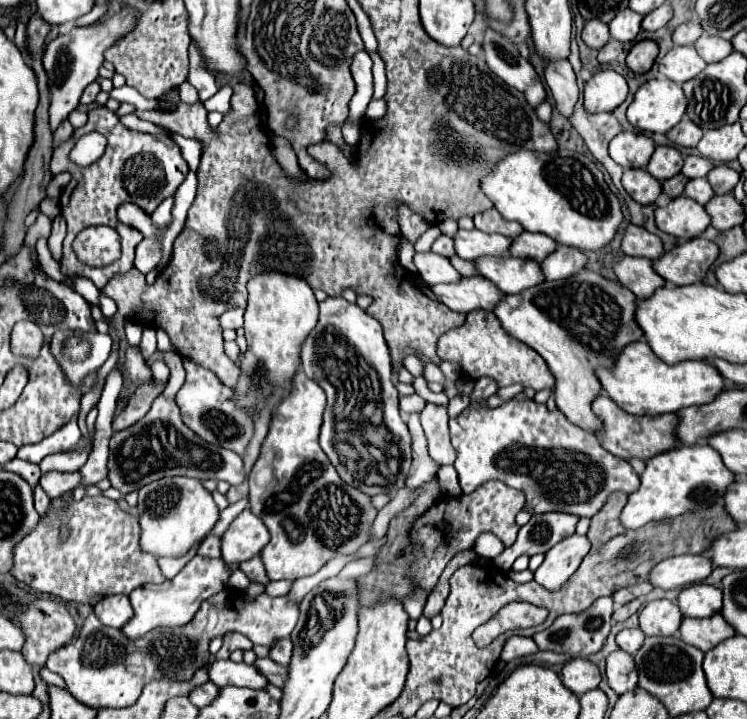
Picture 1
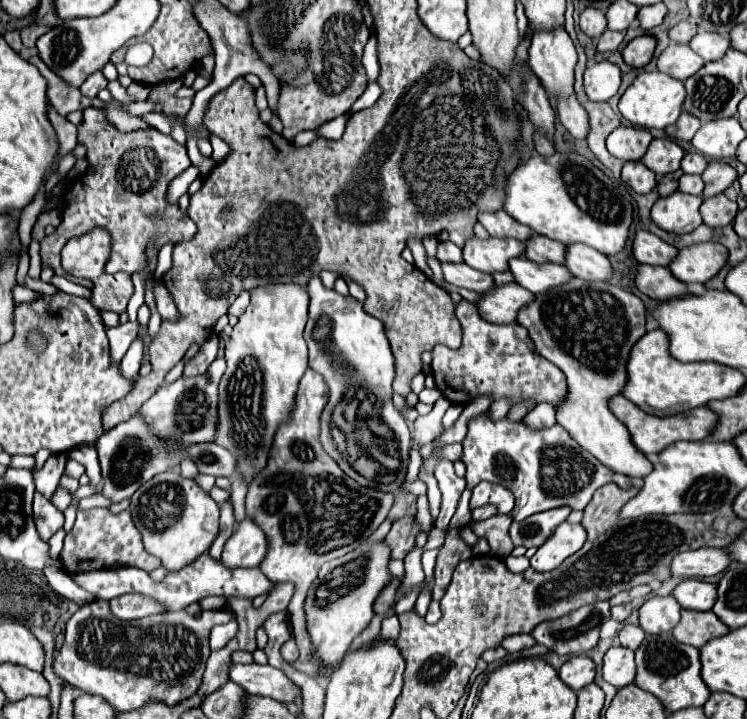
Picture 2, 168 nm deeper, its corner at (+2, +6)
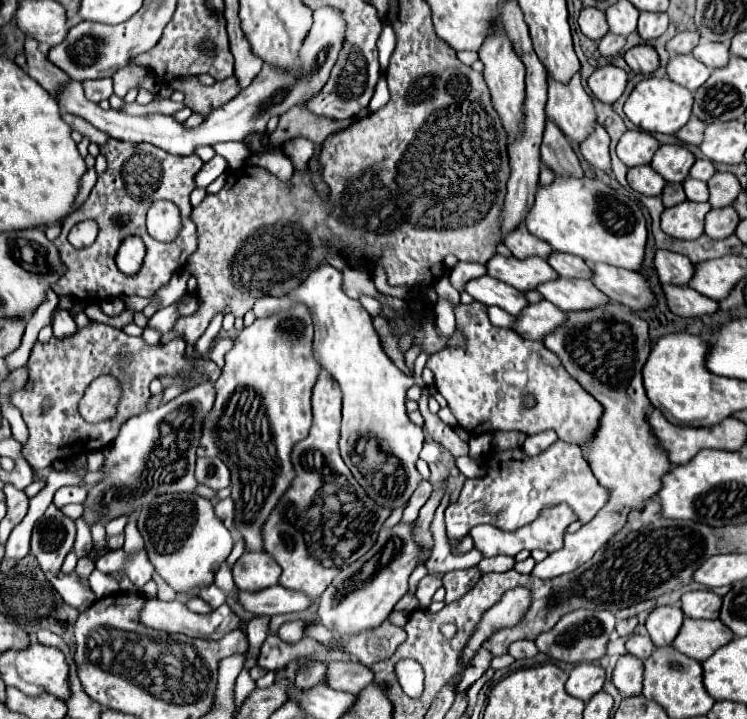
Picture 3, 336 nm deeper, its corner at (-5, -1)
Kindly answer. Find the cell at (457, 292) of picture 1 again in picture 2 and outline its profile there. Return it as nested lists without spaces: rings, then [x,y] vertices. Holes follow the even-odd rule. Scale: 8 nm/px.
[[[509,282],[483,292],[481,300],[477,300],[477,310],[489,322],[509,324],[515,322],[519,308],[523,308],[523,304],[529,304],[529,300],[533,300],[533,294],[529,290],[521,288],[515,282]]]

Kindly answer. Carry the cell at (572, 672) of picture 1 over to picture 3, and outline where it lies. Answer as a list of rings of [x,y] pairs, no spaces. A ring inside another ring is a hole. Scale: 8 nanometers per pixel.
[[[580,663],[572,669],[566,681],[566,693],[588,701],[594,693],[598,693],[604,685],[604,669],[598,663]]]

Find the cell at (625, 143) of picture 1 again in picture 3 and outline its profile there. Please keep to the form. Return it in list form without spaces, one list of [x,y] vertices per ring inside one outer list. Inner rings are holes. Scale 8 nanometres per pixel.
[[[626,131],[616,145],[616,153],[622,163],[626,163],[628,167],[636,167],[648,165],[658,147],[658,141],[646,131]]]

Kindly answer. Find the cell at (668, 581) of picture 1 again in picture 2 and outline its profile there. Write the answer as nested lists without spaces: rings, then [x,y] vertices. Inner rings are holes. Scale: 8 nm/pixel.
[[[699,548],[677,554],[671,560],[671,574],[679,578],[707,578],[723,572],[731,558],[725,548]]]

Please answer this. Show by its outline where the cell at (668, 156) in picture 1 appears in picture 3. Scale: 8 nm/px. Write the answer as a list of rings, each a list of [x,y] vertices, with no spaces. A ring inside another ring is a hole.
[[[662,145],[654,159],[652,169],[658,171],[670,183],[682,183],[694,165],[694,155],[684,145]]]

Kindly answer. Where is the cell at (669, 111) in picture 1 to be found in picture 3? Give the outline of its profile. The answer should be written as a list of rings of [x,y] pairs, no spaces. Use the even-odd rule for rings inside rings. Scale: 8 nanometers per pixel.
[[[646,77],[642,79],[634,91],[630,93],[630,97],[624,103],[624,113],[626,117],[642,131],[648,133],[676,133],[680,127],[684,127],[692,115],[692,105],[694,103],[694,95],[696,91],[688,91],[686,87],[676,85],[674,81],[670,81],[668,77],[664,79],[656,79],[656,77]]]

